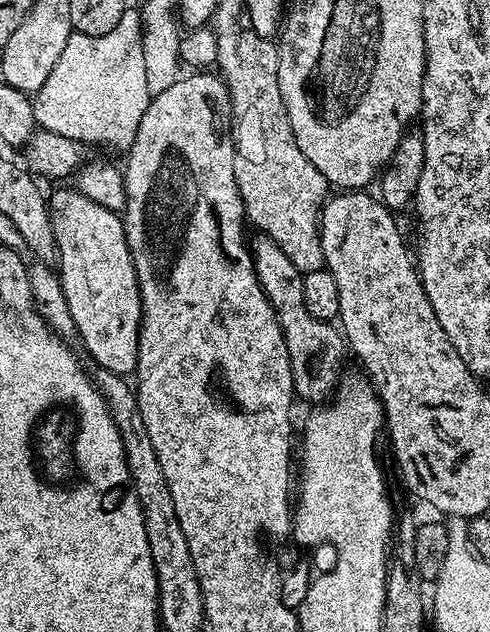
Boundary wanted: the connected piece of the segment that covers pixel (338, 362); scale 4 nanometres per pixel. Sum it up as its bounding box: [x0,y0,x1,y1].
[250,233,346,405]

